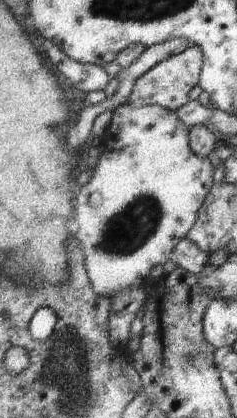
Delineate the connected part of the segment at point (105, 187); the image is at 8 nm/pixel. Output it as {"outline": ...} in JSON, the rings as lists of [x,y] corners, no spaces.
{"outline":[[[126,103],[114,109],[111,122],[114,123],[114,129],[112,129],[112,125],[110,125],[110,129],[108,129],[108,133],[106,133],[106,137],[104,137],[104,147],[106,147],[106,151],[104,151],[104,154],[101,155],[96,162],[93,175],[88,181],[88,185],[82,187],[82,191],[80,191],[80,195],[76,197],[75,201],[75,220],[78,228],[75,236],[82,244],[87,270],[96,293],[106,298],[112,298],[115,294],[118,294],[122,290],[127,290],[128,288],[144,287],[146,279],[152,275],[152,269],[154,269],[156,265],[166,263],[168,259],[171,259],[174,248],[188,235],[192,227],[195,226],[200,210],[204,202],[207,201],[212,186],[215,185],[214,165],[210,163],[208,158],[196,155],[196,152],[192,151],[189,129],[176,112],[170,111],[162,106],[149,105],[143,108],[137,108]]]}

